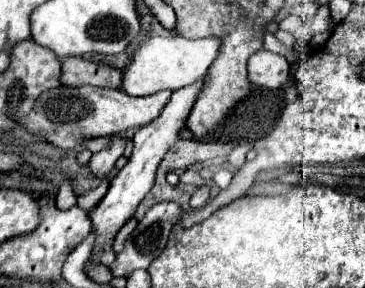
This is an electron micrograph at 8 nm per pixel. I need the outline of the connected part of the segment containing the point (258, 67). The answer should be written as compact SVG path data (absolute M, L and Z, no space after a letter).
M266 49L256 51L248 61L248 77L250 83L266 89L278 89L288 81L288 61Z

